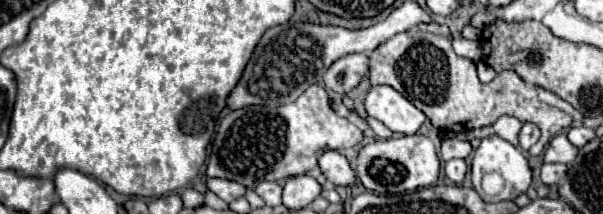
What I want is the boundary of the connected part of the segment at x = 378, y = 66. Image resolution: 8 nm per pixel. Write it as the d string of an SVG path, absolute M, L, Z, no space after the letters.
M411 29L397 33L381 43L371 53L369 79L373 85L389 85L407 97L417 109L421 109L433 127L441 131L469 131L485 125L493 125L501 115L513 115L523 123L537 123L541 137L537 145L529 149L531 155L541 155L551 137L567 131L573 123L571 115L557 107L545 105L537 99L535 87L527 85L515 71L499 73L489 85L483 85L477 77L477 69L471 59L455 55L451 39Z

